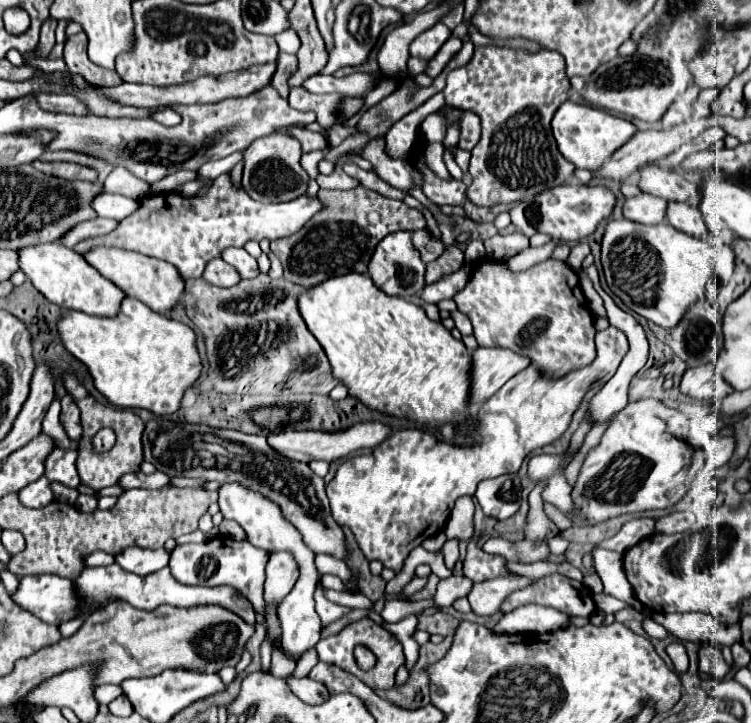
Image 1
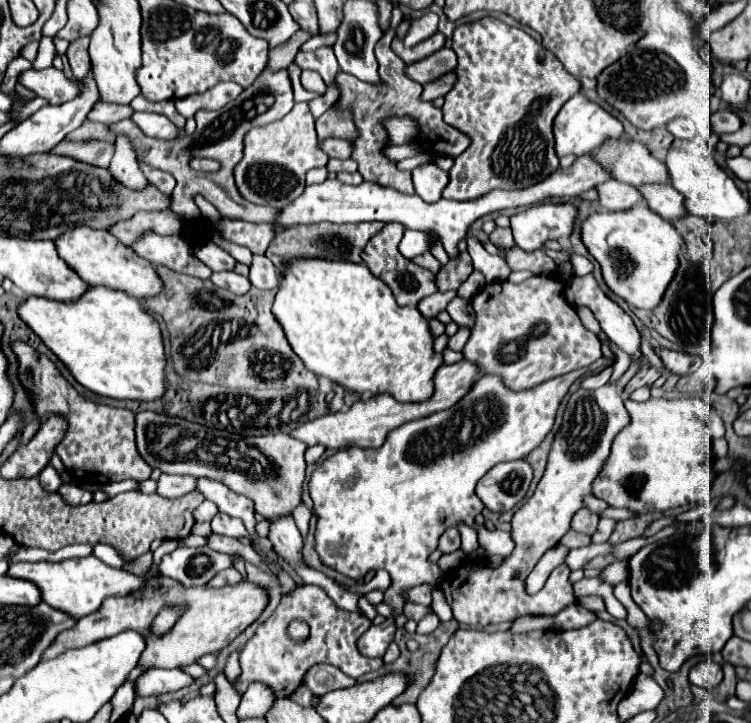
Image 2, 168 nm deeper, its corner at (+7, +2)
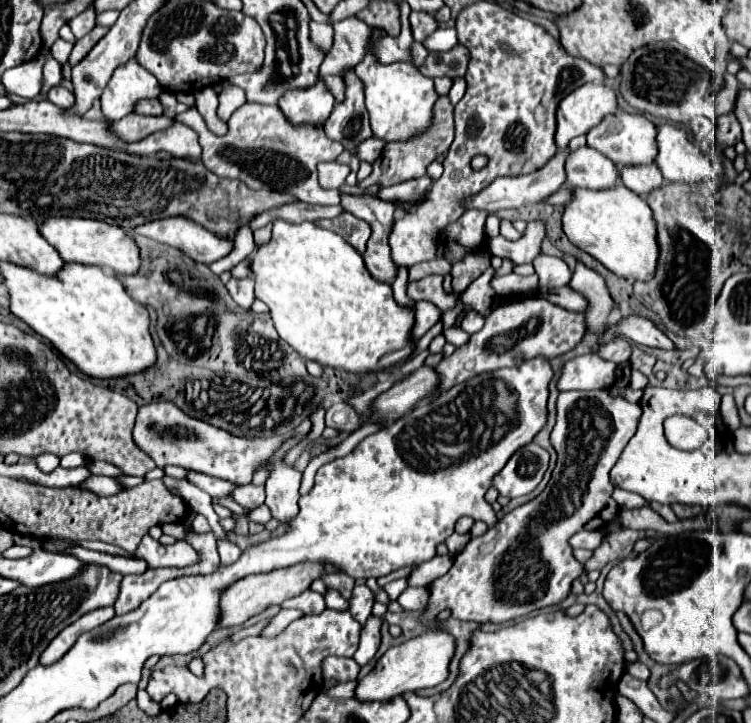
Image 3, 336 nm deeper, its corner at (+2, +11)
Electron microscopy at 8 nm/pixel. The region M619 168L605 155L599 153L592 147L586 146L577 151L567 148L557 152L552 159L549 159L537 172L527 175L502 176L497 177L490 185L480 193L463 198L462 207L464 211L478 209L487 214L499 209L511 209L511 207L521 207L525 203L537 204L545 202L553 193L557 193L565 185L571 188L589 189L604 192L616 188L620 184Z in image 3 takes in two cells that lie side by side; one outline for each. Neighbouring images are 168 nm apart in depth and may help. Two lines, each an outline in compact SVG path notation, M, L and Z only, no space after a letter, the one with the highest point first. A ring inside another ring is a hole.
M589 146L570 150L566 174L566 184L571 188L604 192L621 183L617 165Z
M570 148L557 152L552 159L549 159L541 169L534 173L497 177L495 181L492 181L480 193L463 198L462 207L464 207L464 211L478 209L487 214L491 214L493 211L499 211L499 209L521 207L525 203L537 204L545 202L553 193L557 193L561 187L567 185L566 164L569 154Z

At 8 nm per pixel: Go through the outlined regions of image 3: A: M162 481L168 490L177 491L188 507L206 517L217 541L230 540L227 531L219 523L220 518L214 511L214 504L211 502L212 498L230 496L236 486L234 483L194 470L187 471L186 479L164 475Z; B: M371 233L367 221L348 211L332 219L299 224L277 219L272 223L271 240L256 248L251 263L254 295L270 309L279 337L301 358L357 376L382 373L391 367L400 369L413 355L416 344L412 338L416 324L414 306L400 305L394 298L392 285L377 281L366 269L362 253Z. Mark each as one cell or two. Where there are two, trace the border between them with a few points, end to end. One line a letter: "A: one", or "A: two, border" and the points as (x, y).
A: two, border (185, 479), (199, 487), (212, 497)
B: two, border (314, 221), (319, 227), (338, 233), (361, 254)

